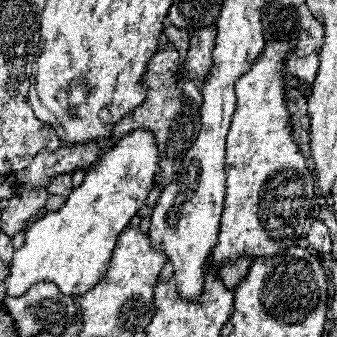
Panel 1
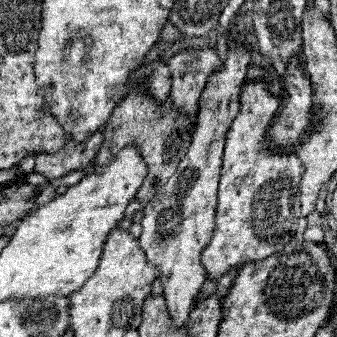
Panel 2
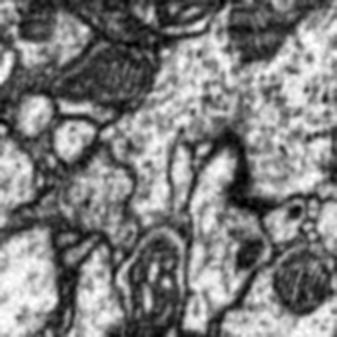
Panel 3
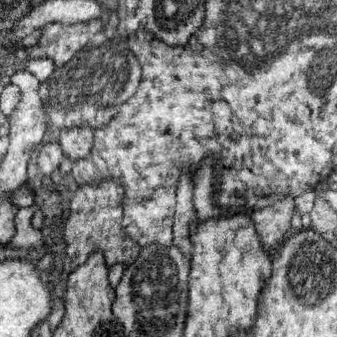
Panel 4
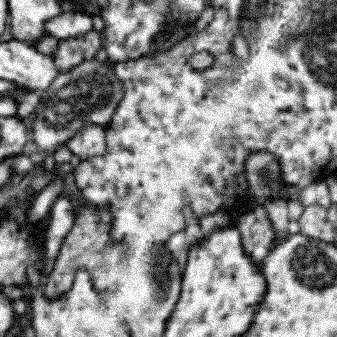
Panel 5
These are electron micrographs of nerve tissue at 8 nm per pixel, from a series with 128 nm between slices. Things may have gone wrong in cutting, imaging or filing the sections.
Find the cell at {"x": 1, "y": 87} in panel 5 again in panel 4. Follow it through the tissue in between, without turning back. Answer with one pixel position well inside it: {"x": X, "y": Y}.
{"x": 29, "y": 120}

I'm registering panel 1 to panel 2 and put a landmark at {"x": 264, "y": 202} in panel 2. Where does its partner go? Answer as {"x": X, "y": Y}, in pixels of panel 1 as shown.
{"x": 268, "y": 204}

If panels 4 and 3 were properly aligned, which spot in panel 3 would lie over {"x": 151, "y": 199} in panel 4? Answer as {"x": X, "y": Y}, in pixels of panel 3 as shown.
{"x": 148, "y": 196}

